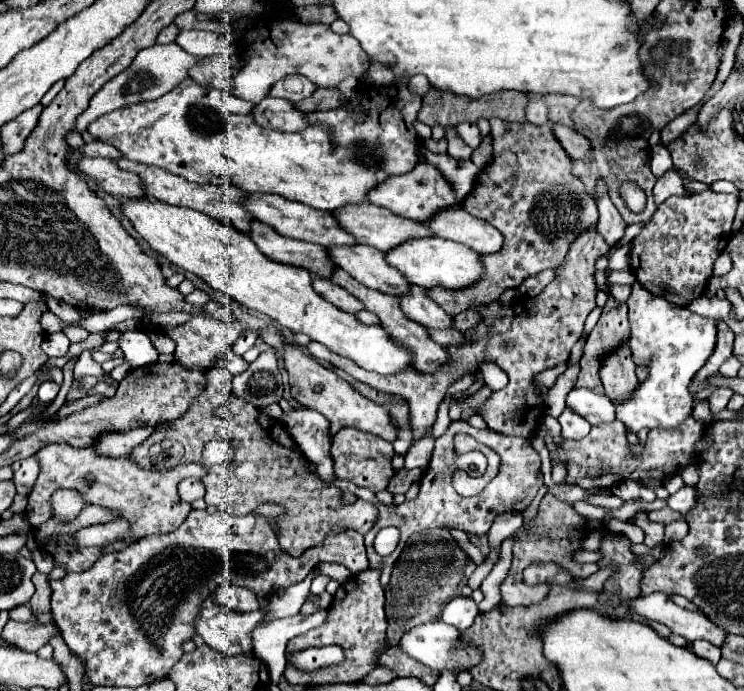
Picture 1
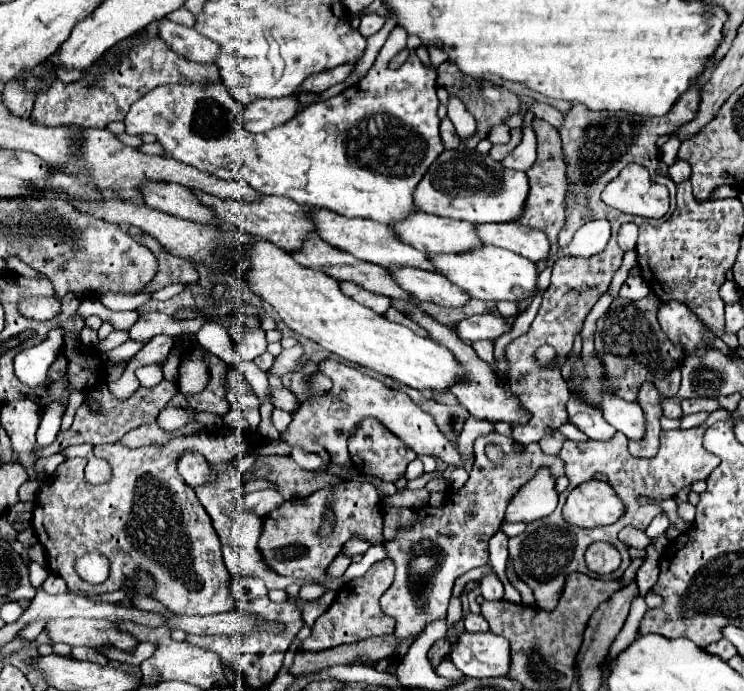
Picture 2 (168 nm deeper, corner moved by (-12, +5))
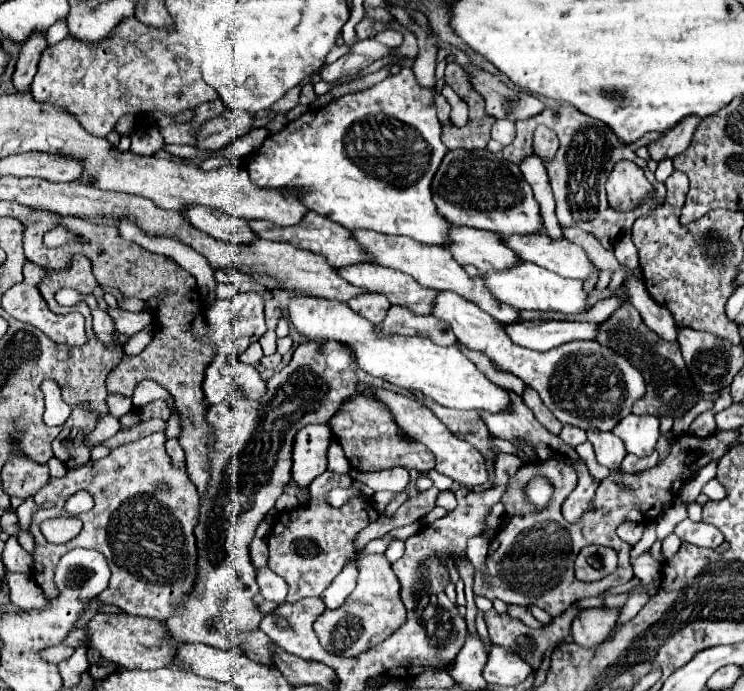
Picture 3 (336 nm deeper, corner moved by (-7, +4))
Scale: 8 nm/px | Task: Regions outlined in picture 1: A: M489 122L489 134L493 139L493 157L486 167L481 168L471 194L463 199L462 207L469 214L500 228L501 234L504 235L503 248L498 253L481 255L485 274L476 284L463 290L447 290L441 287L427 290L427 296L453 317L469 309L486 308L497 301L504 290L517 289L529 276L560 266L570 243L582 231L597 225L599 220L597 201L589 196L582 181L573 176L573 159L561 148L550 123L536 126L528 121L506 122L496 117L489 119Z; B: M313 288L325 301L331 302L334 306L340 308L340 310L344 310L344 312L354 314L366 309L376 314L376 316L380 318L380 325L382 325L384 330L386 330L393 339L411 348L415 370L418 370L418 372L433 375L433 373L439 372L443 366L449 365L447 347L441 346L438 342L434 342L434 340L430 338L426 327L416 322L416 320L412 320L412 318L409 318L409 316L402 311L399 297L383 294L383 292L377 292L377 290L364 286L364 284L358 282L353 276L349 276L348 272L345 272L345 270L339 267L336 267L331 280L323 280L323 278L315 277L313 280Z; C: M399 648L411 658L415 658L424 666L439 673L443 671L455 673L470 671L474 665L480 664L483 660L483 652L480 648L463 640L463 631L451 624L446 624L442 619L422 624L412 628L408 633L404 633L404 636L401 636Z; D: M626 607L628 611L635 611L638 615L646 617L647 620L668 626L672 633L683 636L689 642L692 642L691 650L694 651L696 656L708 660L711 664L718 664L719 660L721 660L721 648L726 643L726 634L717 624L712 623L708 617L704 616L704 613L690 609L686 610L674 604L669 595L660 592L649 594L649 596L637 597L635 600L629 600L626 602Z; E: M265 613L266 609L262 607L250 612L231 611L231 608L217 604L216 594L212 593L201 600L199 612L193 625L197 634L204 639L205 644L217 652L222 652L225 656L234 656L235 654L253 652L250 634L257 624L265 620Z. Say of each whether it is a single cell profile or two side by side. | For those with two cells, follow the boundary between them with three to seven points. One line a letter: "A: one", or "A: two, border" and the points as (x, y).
A: one
B: two, border (330, 281), (339, 284), (359, 299), (365, 308)
C: one
D: two, border (692, 642), (695, 639), (706, 639), (720, 648)
E: one

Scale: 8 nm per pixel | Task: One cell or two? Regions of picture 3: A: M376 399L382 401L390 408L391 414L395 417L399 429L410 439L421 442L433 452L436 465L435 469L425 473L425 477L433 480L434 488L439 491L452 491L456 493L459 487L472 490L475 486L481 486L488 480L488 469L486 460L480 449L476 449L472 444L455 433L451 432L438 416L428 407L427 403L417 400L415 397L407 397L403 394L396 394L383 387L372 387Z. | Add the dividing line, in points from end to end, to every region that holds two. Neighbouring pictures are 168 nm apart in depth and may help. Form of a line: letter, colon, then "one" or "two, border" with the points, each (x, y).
A: two, border (433, 469), (447, 475), (460, 486)

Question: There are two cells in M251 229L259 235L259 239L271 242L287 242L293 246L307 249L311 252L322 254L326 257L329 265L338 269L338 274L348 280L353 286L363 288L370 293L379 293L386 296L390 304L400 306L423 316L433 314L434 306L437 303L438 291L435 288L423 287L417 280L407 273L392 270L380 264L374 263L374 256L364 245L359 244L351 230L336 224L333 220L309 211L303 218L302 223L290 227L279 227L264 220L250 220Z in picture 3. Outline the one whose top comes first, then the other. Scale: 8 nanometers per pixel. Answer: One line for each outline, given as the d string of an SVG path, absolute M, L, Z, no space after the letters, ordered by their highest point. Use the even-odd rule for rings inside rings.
M309 211L303 218L302 223L295 226L279 227L264 220L250 220L249 225L259 235L259 239L271 242L287 242L293 246L322 254L322 256L326 257L329 265L334 265L334 268L337 269L350 267L354 264L374 263L374 256L367 252L364 245L359 244L351 230L344 228L341 224L336 224L336 222L325 216L317 214L315 211Z
M354 264L350 267L338 269L338 274L353 284L353 286L363 288L370 293L383 294L390 304L411 310L414 314L430 316L433 314L434 306L437 303L438 291L435 291L435 288L423 287L407 273L392 270L391 268L380 266L380 264Z

